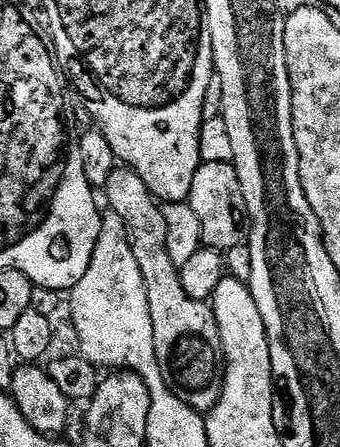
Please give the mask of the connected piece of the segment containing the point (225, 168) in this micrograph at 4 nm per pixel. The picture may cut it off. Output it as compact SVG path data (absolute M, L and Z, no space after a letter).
M206 159L198 166L187 202L199 218L201 243L204 247L228 250L239 246L246 239L249 218L247 202L243 198L243 186L239 186L239 174L228 159Z

